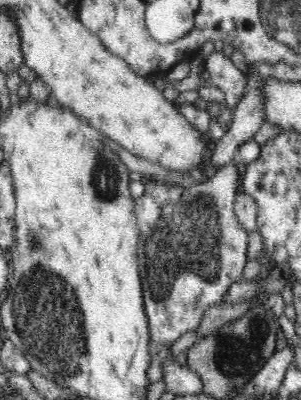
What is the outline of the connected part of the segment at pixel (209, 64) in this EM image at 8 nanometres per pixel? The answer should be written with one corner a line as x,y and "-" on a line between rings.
213,51
204,58
202,69
210,82
223,91
226,107
229,108
233,115
237,102
245,94
245,86
247,86
245,75
239,71
239,68
222,51

